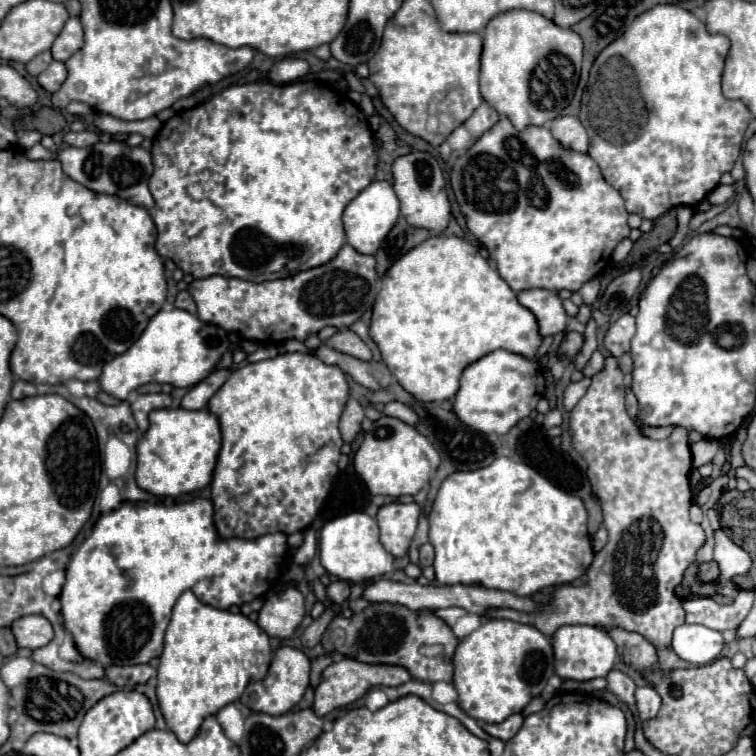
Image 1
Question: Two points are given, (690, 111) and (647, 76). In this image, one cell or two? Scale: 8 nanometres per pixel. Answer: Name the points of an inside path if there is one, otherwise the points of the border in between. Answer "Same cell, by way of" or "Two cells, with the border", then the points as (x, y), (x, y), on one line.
Same cell, by way of (691, 106), (670, 106)

